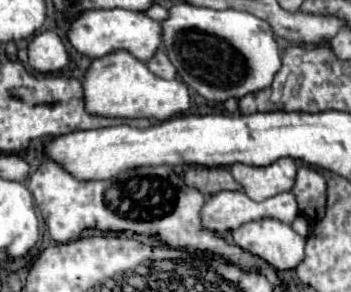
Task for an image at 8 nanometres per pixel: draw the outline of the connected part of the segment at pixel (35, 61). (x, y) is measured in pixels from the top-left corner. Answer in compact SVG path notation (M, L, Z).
M53 30L41 32L31 40L29 64L37 72L43 72L43 74L59 72L63 66L67 66L67 62L69 62L69 56L67 56L65 44Z

